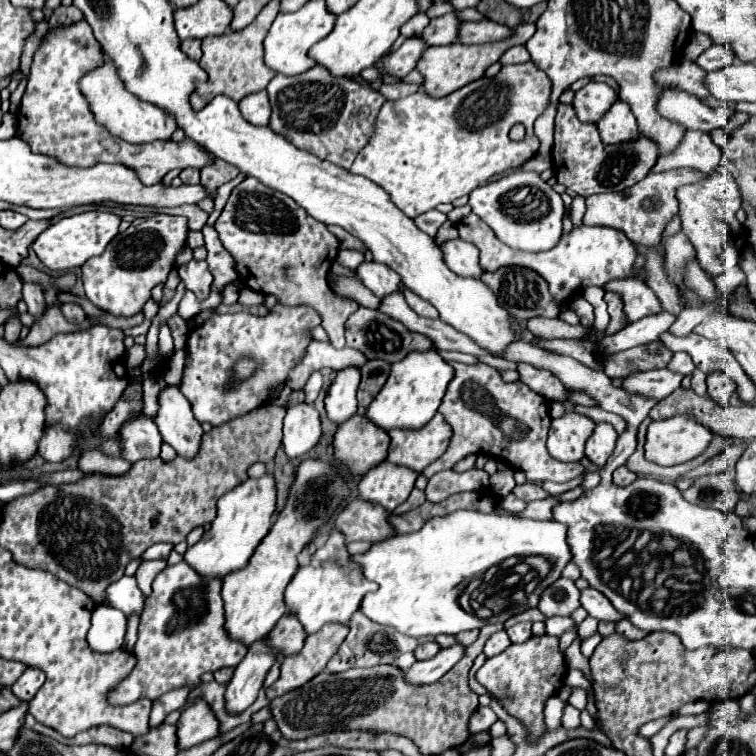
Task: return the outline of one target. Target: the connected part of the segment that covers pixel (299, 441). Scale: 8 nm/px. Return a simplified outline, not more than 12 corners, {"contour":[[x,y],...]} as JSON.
{"contour":[[312,404],[288,408],[282,446],[300,458],[320,440],[320,418]]}

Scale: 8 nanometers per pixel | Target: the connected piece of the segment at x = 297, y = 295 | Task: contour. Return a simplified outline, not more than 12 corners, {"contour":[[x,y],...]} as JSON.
{"contour":[[246,176],[216,232],[238,278],[322,316],[334,348],[360,304],[332,292],[338,240]]}

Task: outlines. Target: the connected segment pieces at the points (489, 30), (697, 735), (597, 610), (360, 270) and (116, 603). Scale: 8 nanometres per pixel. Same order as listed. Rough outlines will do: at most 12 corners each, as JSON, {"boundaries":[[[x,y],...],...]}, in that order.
{"boundaries":[[[482,20],[464,22],[460,42],[500,42],[512,28]],[[699,726],[689,730],[686,750],[695,748],[705,737],[708,726]],[[594,588],[580,590],[586,612],[598,620],[618,622],[624,616]],[[362,262],[356,276],[378,298],[400,290],[400,276],[380,262]],[[134,576],[106,588],[106,602],[126,616],[142,612],[144,594]]]}

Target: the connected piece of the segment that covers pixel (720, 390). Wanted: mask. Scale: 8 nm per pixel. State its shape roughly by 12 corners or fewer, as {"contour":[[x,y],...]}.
{"contour":[[710,372],[708,394],[720,406],[728,406],[734,380],[726,372]]}

